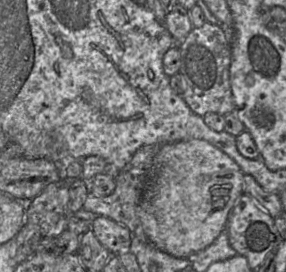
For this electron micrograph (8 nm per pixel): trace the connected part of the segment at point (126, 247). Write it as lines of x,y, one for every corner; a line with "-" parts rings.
97,216
92,221
91,229
98,241
111,253
118,254
130,251
133,235
118,222
105,216

